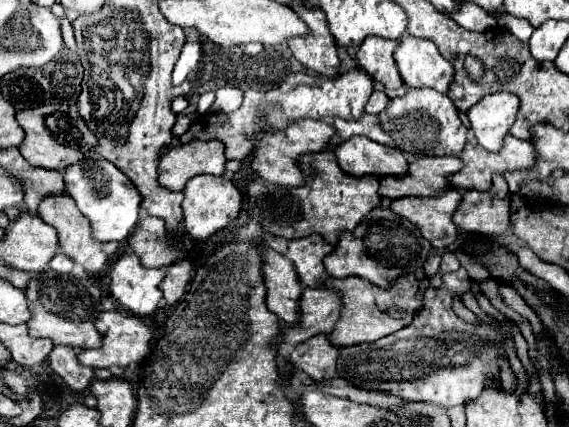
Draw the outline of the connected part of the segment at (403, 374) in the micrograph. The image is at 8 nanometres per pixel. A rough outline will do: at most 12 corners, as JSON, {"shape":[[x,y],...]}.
{"shape":[[465,268],[403,330],[339,352],[339,376],[443,408],[499,380],[513,320],[469,324]]}

